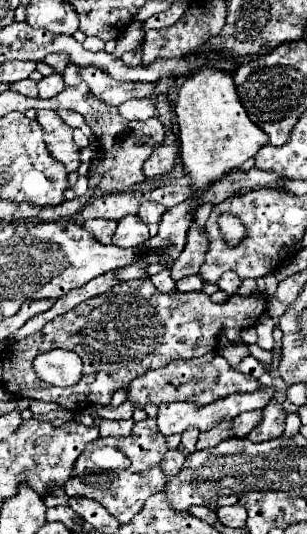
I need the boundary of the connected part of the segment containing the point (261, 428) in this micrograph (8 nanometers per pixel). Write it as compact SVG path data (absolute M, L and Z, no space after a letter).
M273 398L268 405L262 409L263 421L253 429L251 435L247 435L251 441L267 441L273 437L281 437L285 429L286 413L281 404Z

